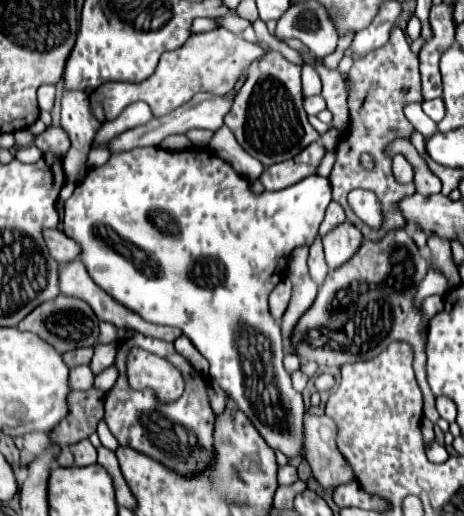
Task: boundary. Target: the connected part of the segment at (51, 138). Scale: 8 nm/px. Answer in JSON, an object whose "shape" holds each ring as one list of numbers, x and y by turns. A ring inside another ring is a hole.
{"shape":[[50,125,40,135,36,135,34,145,40,151,52,151,52,153,58,153,58,157,64,157,64,153,70,149,70,139,60,125,58,127]]}

